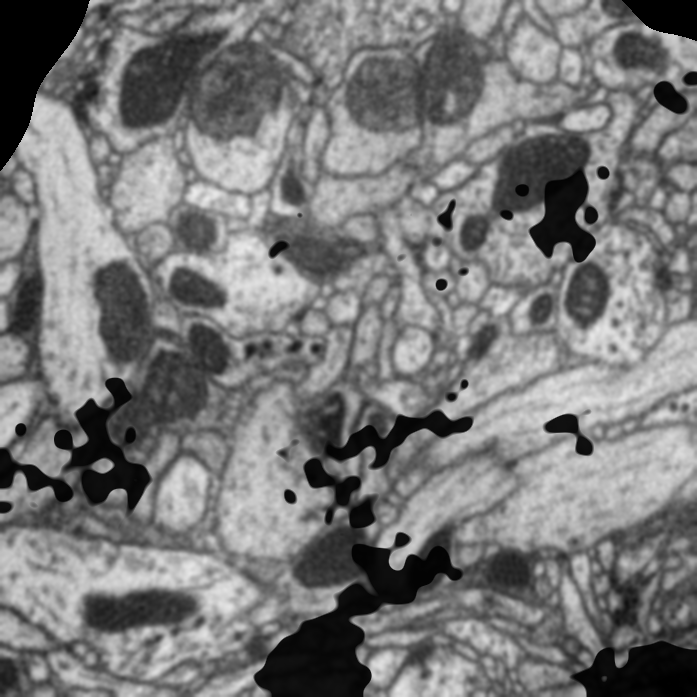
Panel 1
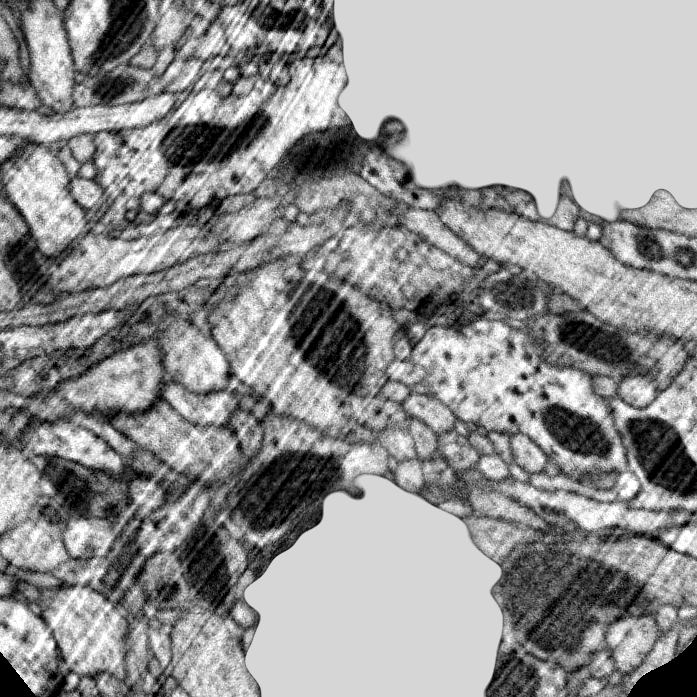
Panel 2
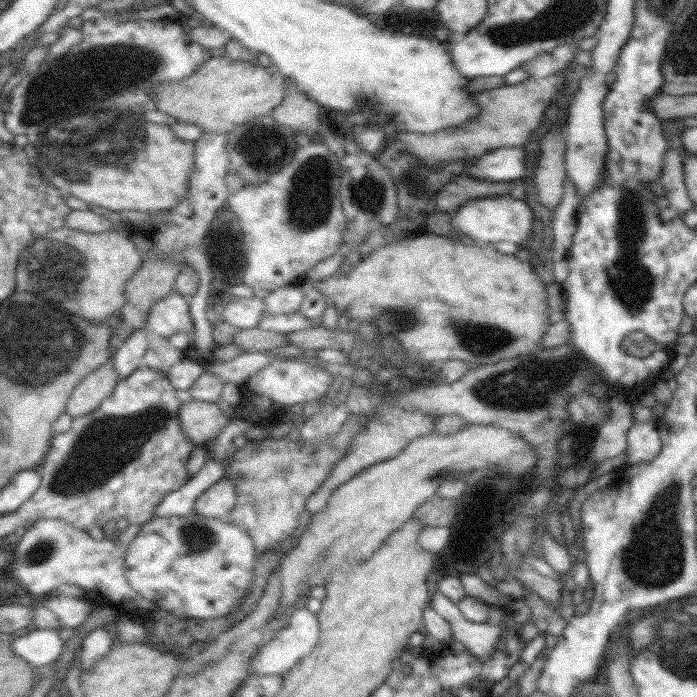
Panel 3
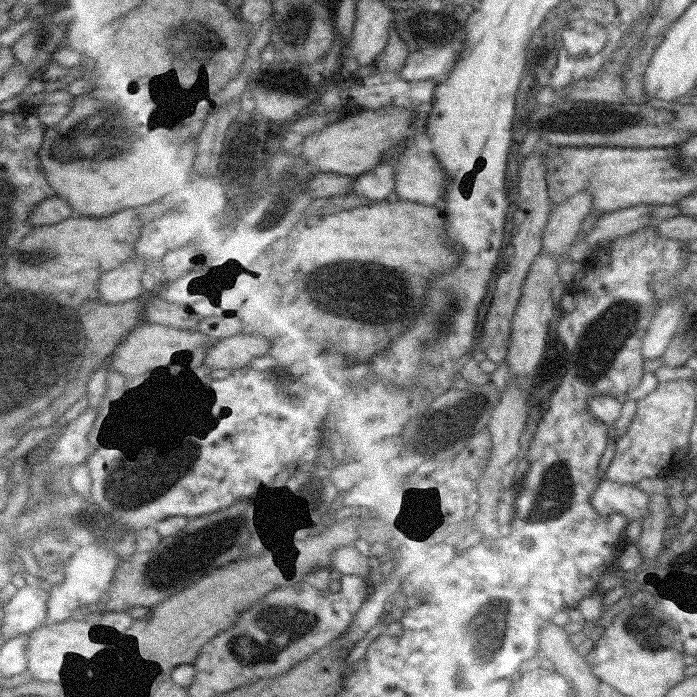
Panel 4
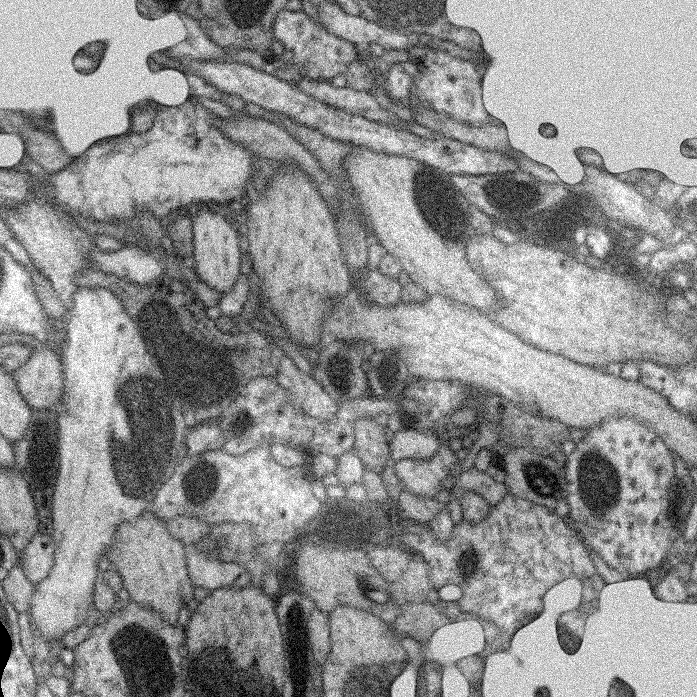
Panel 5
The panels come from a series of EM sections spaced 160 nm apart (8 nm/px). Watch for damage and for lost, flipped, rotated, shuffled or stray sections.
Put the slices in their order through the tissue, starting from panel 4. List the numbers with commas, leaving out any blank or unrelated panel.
4, 2, 3, 1, 5

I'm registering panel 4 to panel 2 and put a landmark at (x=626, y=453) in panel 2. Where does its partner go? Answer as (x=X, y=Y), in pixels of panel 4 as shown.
(x=111, y=495)

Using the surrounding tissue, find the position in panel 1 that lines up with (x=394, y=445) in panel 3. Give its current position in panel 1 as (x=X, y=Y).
(x=434, y=472)

